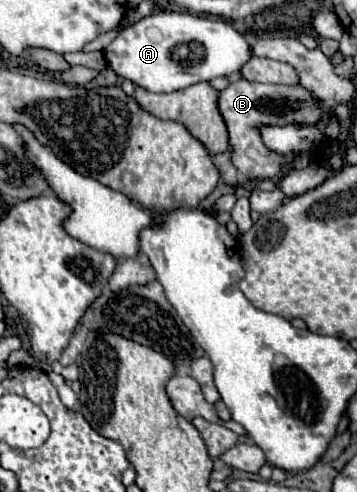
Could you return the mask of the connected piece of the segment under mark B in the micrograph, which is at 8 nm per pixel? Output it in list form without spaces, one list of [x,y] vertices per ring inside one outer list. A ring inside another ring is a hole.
[[[245,79],[229,83],[227,89],[219,91],[217,107],[229,131],[231,161],[237,167],[237,171],[249,181],[271,179],[279,173],[283,165],[283,159],[263,145],[257,133],[259,125],[265,125],[265,123],[285,125],[287,121],[317,125],[319,119],[323,117],[321,103],[301,85],[263,85],[263,83],[253,83]]]

